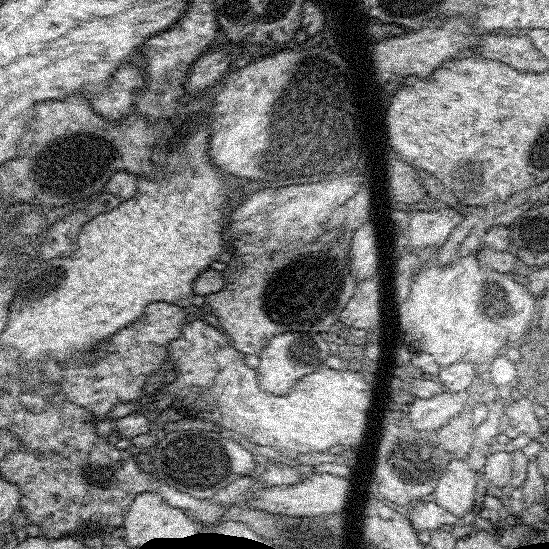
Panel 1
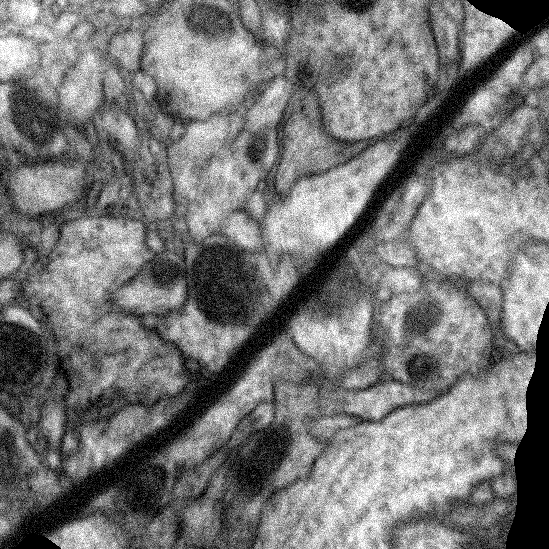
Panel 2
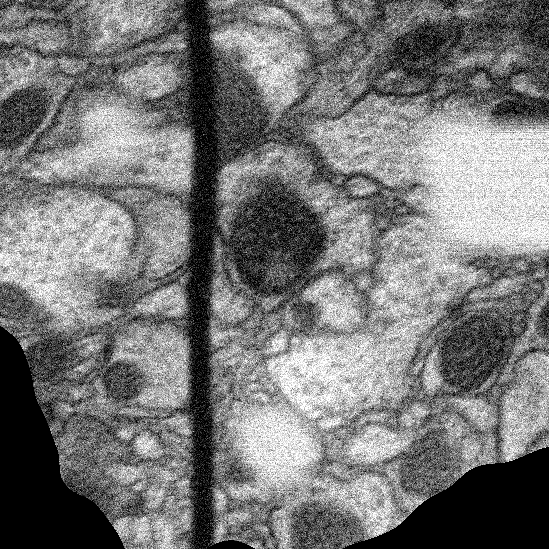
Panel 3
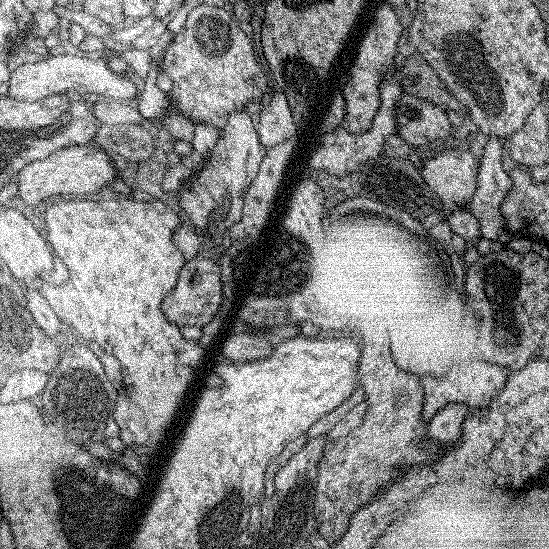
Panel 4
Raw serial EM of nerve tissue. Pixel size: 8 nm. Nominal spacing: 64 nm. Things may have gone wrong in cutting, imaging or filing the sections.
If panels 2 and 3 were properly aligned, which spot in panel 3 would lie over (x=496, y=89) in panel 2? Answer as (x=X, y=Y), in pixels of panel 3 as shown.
(x=0, y=71)

